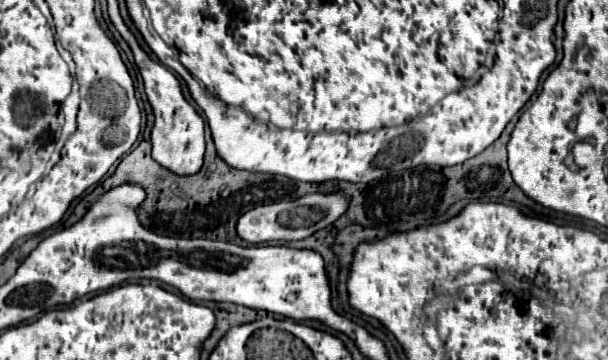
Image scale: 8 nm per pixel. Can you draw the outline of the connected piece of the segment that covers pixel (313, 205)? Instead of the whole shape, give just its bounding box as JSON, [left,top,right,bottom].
[237,191,349,243]

